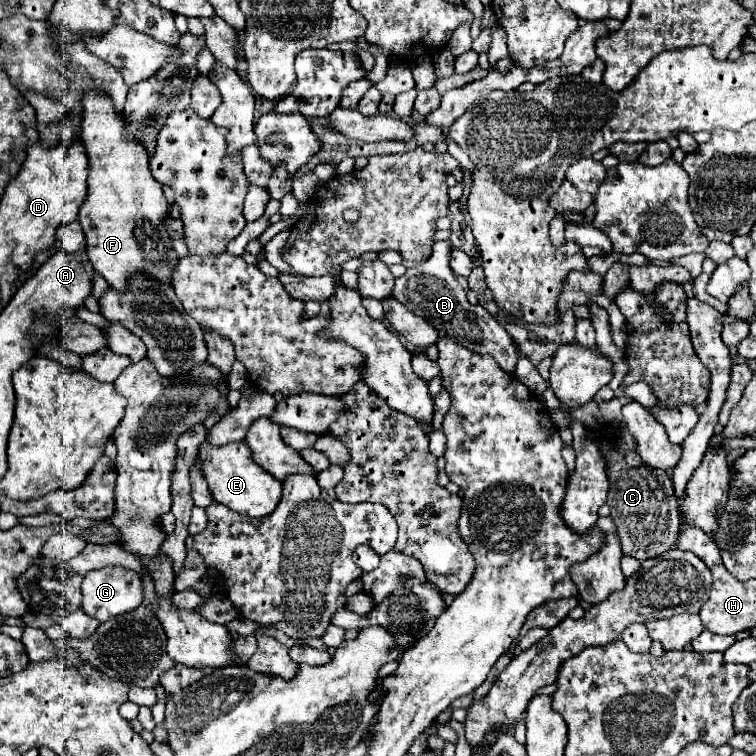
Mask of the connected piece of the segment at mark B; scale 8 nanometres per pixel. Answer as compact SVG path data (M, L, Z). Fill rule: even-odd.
M436 241L432 247L432 255L428 259L424 259L418 265L408 267L406 273L396 279L392 297L396 297L402 305L406 305L412 313L424 317L432 327L438 329L440 335L448 335L456 343L460 343L466 349L472 349L476 353L480 351L480 353L492 355L506 373L512 373L514 365L518 361L518 353L512 345L510 335L490 313L486 313L484 307L472 305L466 299L466 291L462 289L460 283L450 285L450 281L456 281L456 275L452 273L450 263L448 263L450 251L452 251L452 247L448 241Z

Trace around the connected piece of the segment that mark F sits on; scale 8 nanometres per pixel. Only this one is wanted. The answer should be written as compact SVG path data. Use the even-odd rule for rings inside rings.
M88 89L82 95L80 117L82 117L82 143L86 145L86 153L90 159L90 175L88 175L88 197L80 207L78 221L86 235L86 255L92 267L114 289L124 289L128 275L136 271L144 271L152 277L158 277L164 283L172 283L172 265L176 265L178 257L172 251L168 233L160 225L162 219L168 215L168 203L160 183L150 175L146 149L134 137L128 135L128 119L126 115L114 109L114 101L112 97L108 97L106 91Z

